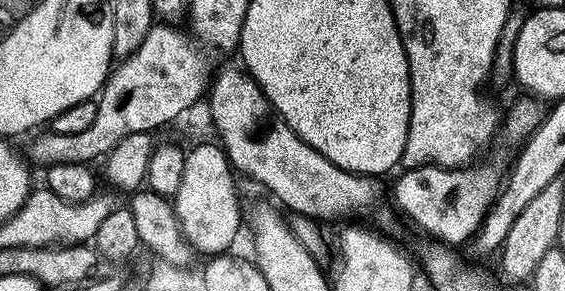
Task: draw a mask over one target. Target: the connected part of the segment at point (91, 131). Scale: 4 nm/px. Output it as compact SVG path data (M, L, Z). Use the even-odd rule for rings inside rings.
M164 22L154 23L147 38L143 38L134 52L110 71L96 101L95 122L80 134L55 134L49 130L46 136L34 135L28 159L42 166L92 165L93 160L100 161L108 156L116 144L123 142L123 138L140 132L156 133L156 128L177 122L192 103L201 102L211 84L209 56L179 29Z

